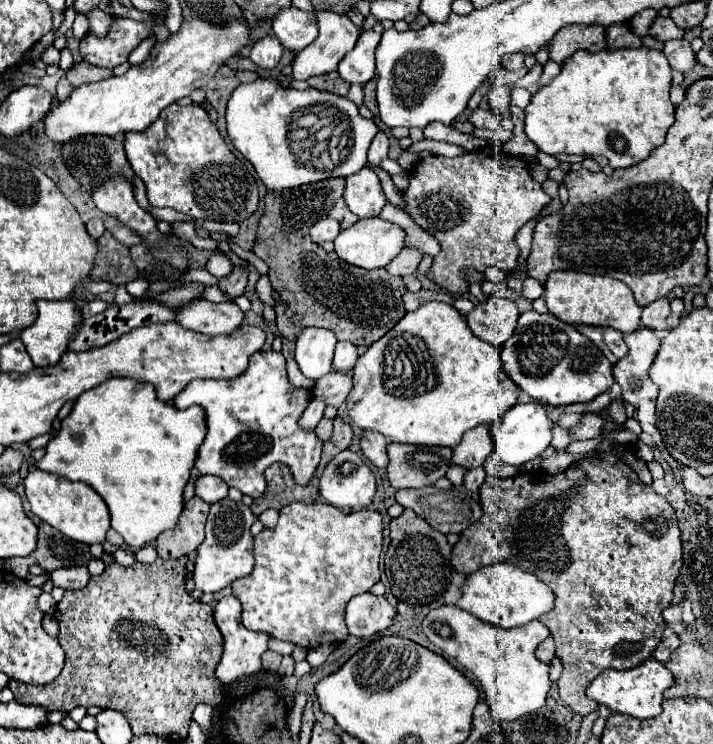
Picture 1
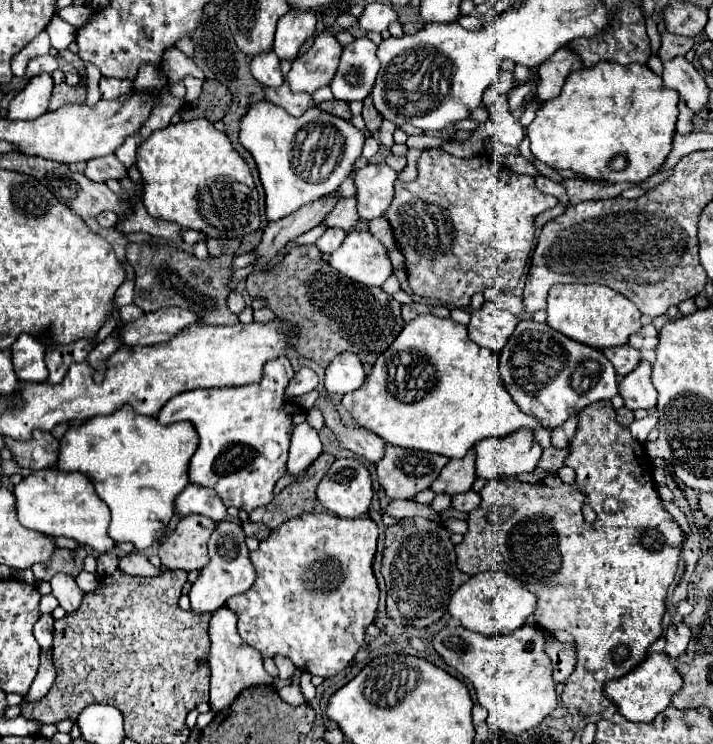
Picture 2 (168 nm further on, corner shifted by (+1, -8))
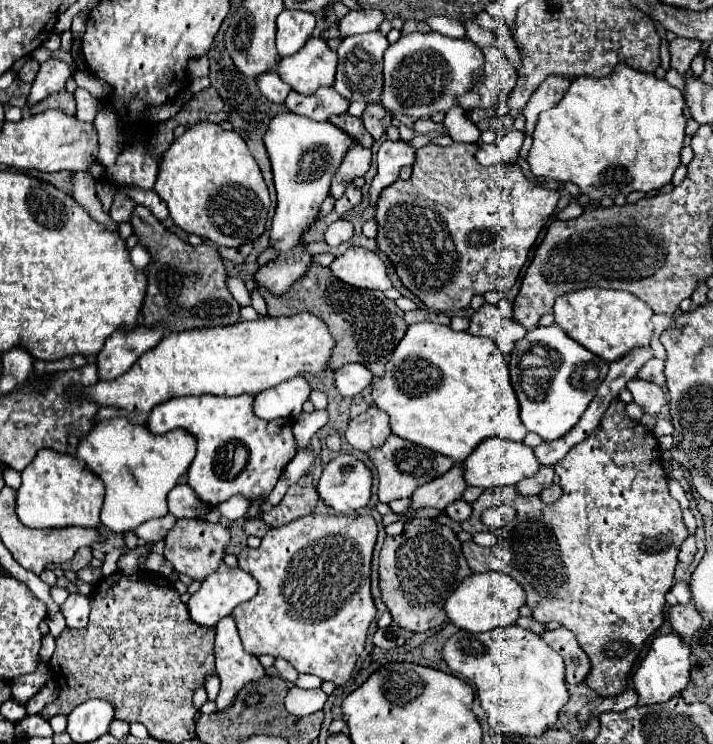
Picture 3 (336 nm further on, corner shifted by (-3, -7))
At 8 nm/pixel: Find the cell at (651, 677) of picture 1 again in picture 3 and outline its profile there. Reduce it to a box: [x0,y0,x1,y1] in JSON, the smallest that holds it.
[633,633,691,707]

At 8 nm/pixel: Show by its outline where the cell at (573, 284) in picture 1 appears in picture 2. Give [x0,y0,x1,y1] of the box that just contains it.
[547,284,643,350]

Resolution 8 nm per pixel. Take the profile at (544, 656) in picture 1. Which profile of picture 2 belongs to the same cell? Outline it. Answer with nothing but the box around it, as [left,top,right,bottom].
[545,636,577,684]

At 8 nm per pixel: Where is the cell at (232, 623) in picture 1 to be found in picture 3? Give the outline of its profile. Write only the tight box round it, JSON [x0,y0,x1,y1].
[215,615,265,709]

